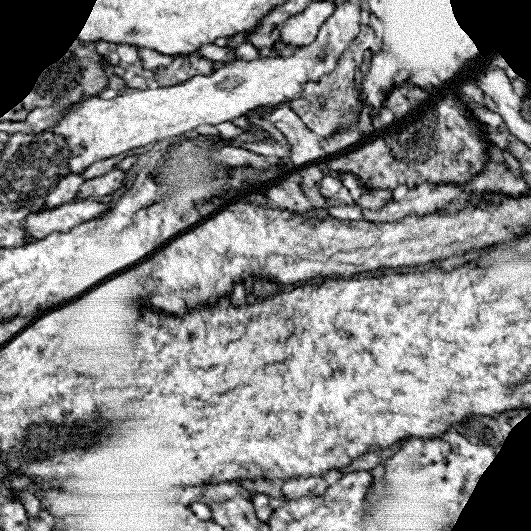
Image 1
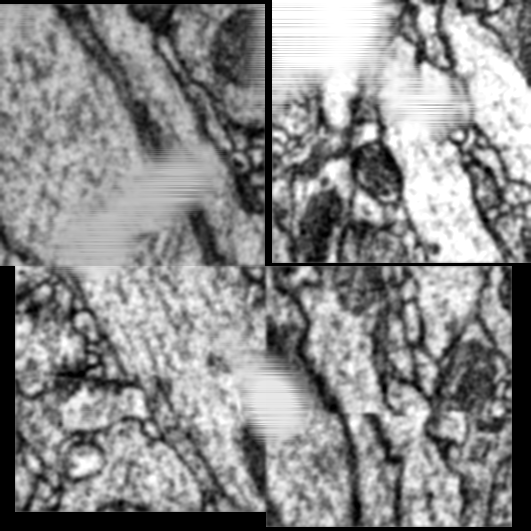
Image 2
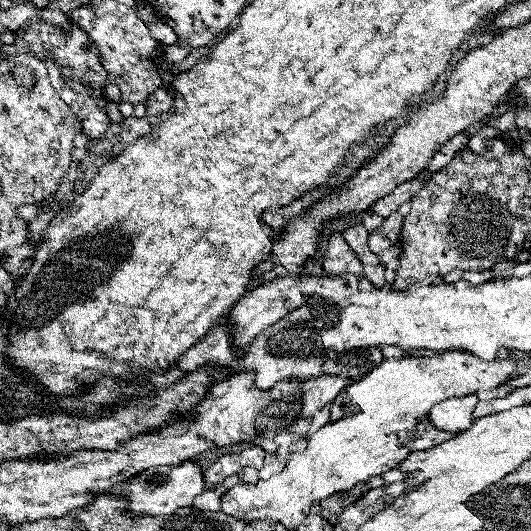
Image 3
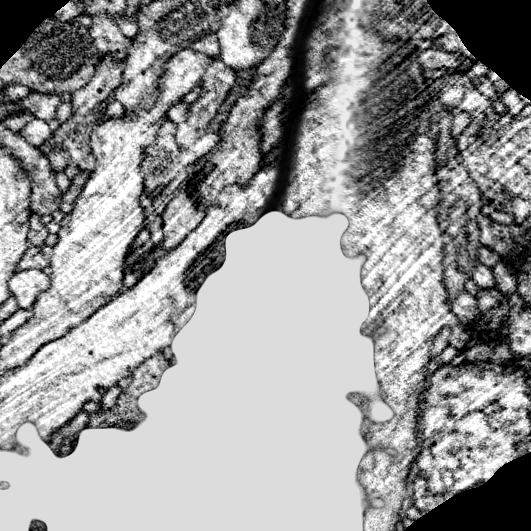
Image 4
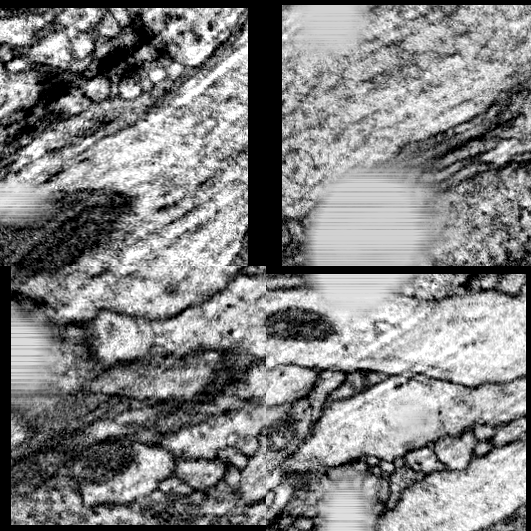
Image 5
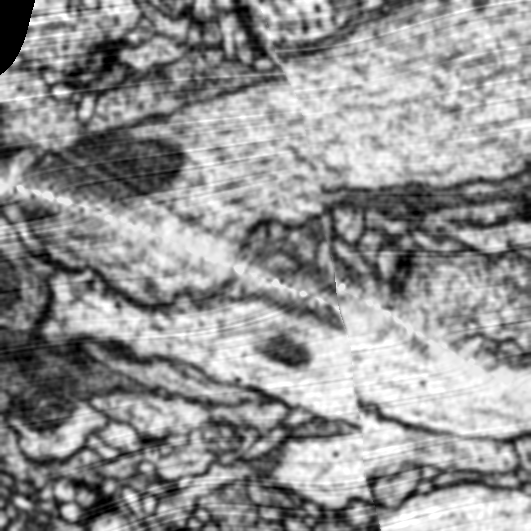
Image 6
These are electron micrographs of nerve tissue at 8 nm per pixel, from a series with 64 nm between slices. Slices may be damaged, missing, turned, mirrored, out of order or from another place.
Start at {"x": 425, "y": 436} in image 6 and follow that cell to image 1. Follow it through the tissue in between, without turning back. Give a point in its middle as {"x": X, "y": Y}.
{"x": 154, "y": 114}

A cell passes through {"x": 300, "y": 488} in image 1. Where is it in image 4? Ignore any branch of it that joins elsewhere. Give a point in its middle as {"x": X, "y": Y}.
{"x": 463, "y": 307}

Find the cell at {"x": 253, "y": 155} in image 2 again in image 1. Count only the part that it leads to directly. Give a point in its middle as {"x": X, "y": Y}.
{"x": 342, "y": 198}

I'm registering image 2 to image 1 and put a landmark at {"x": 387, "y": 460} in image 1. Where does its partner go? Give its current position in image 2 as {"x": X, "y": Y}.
{"x": 51, "y": 268}

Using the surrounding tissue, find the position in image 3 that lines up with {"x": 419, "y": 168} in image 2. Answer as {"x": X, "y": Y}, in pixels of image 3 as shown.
{"x": 366, "y": 433}

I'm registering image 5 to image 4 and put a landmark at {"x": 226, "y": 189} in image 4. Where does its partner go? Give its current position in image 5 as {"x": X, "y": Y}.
{"x": 262, "y": 352}

